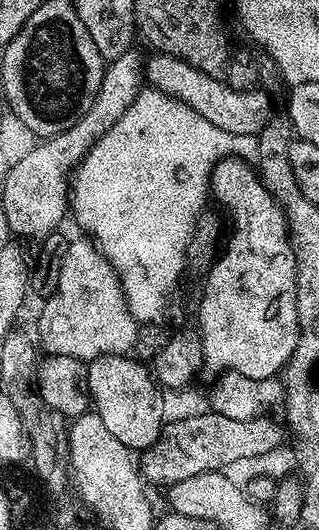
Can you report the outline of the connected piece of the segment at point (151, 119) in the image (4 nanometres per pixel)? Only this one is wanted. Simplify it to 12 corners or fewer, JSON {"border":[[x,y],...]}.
{"border":[[158,90],[81,157],[71,216],[163,319],[227,156],[219,130]]}

